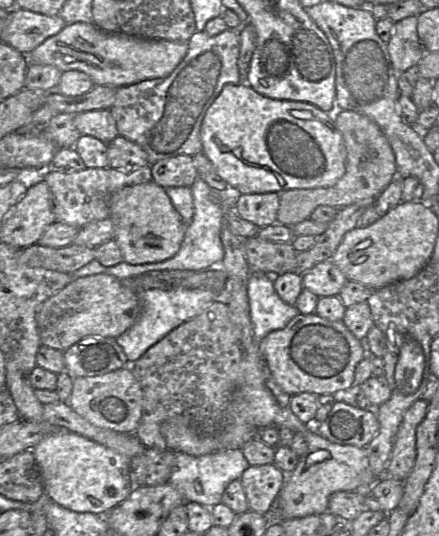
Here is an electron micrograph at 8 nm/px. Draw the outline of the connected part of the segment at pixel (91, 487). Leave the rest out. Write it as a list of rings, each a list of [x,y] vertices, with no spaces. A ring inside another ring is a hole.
[[[66,428],[48,433],[32,451],[45,493],[72,511],[106,515],[126,500],[135,486],[127,457]],[[109,488],[114,488],[114,495],[108,494]]]

